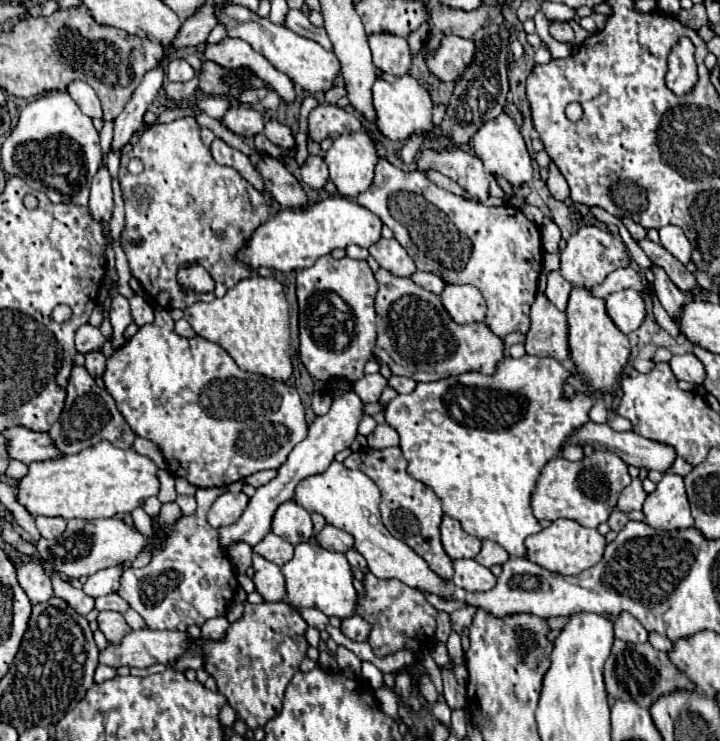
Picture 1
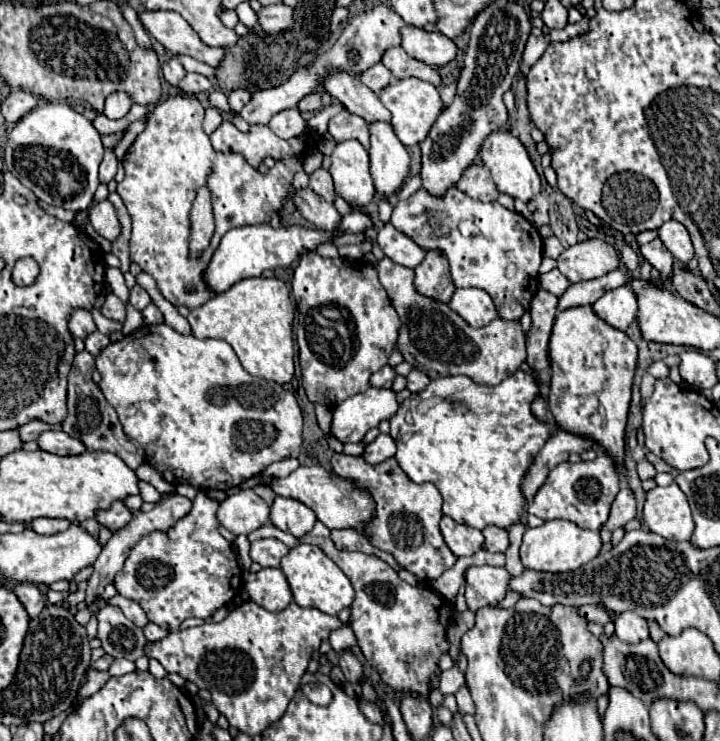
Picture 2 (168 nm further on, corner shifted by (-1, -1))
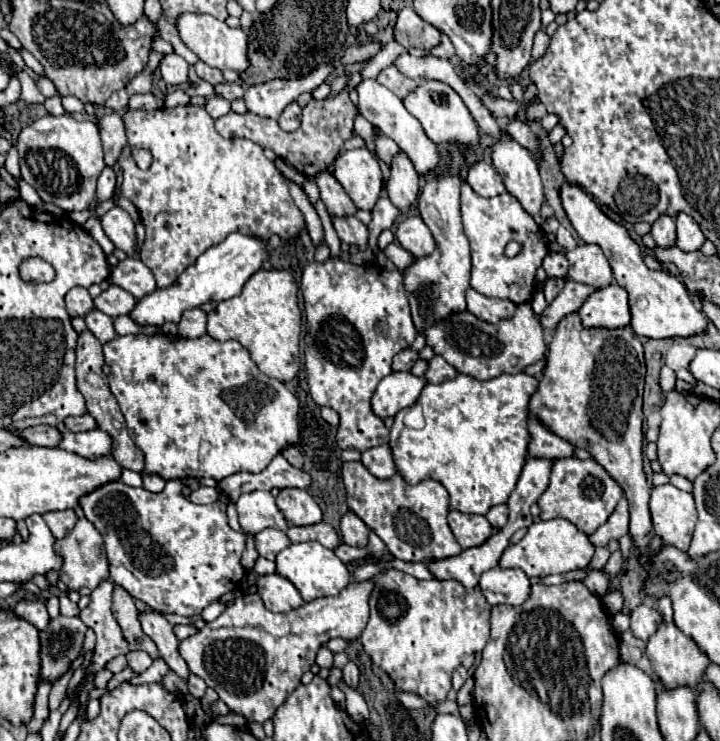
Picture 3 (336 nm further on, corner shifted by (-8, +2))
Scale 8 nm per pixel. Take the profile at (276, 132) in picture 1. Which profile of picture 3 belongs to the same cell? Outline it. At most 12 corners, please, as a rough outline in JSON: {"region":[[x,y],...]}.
{"region":[[296,102],[288,104],[278,124],[284,132],[300,126],[302,108]]}

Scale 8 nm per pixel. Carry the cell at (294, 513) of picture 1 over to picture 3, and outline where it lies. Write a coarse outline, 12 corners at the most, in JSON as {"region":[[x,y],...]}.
{"region":[[284,488],[276,504],[292,526],[322,522],[308,490]]}

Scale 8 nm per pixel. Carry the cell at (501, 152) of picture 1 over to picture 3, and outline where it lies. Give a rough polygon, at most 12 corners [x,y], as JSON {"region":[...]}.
{"region":[[510,138],[494,144],[492,164],[528,214],[544,188],[532,154]]}

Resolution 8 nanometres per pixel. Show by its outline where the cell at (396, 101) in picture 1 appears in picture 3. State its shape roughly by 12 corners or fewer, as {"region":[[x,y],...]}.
{"region":[[438,80],[408,98],[436,144],[480,144],[478,124],[462,98]]}

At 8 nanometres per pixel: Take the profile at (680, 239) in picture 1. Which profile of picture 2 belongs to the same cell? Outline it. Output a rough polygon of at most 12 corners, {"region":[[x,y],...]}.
{"region":[[677,221],[659,229],[659,239],[671,255],[687,265],[693,245]]}

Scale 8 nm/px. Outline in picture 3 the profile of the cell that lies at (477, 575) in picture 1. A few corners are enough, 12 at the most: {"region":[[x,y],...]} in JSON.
{"region":[[492,568],[480,588],[492,606],[524,604],[530,580],[520,568]]}

